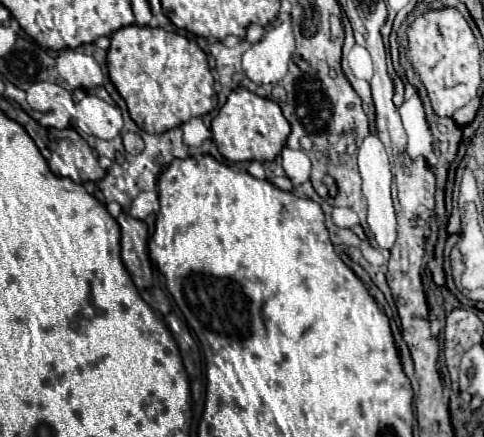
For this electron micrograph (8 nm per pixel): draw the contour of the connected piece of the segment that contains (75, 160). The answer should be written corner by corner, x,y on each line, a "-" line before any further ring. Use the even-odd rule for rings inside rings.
72,127
62,131
50,129
48,147
52,153
48,165
54,175
70,177
74,183
98,181
106,175
90,145

